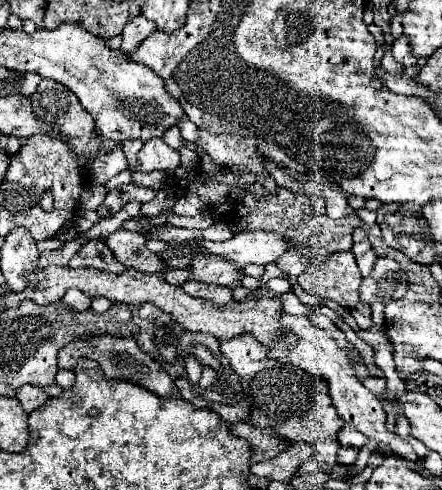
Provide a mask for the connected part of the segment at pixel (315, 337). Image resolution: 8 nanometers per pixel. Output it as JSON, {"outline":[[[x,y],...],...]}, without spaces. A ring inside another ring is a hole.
{"outline":[[[284,314],[282,316],[282,332],[294,332],[298,336],[298,344],[294,348],[284,348],[282,344],[276,344],[270,350],[270,356],[280,360],[280,362],[286,362],[286,364],[296,364],[300,366],[302,370],[318,376],[318,378],[324,378],[324,382],[330,386],[330,398],[332,398],[332,404],[336,408],[336,412],[342,416],[344,422],[350,422],[356,426],[358,432],[362,432],[366,438],[378,442],[378,446],[384,446],[388,450],[392,450],[394,456],[398,458],[404,458],[408,462],[418,462],[422,464],[424,460],[412,450],[412,446],[406,444],[406,440],[402,440],[396,432],[390,432],[386,428],[386,412],[384,412],[384,406],[382,402],[368,390],[362,386],[362,382],[356,378],[352,366],[350,366],[350,360],[346,356],[346,352],[336,344],[334,338],[330,338],[322,328],[314,326],[312,320],[308,316],[290,316],[290,314]]]}

